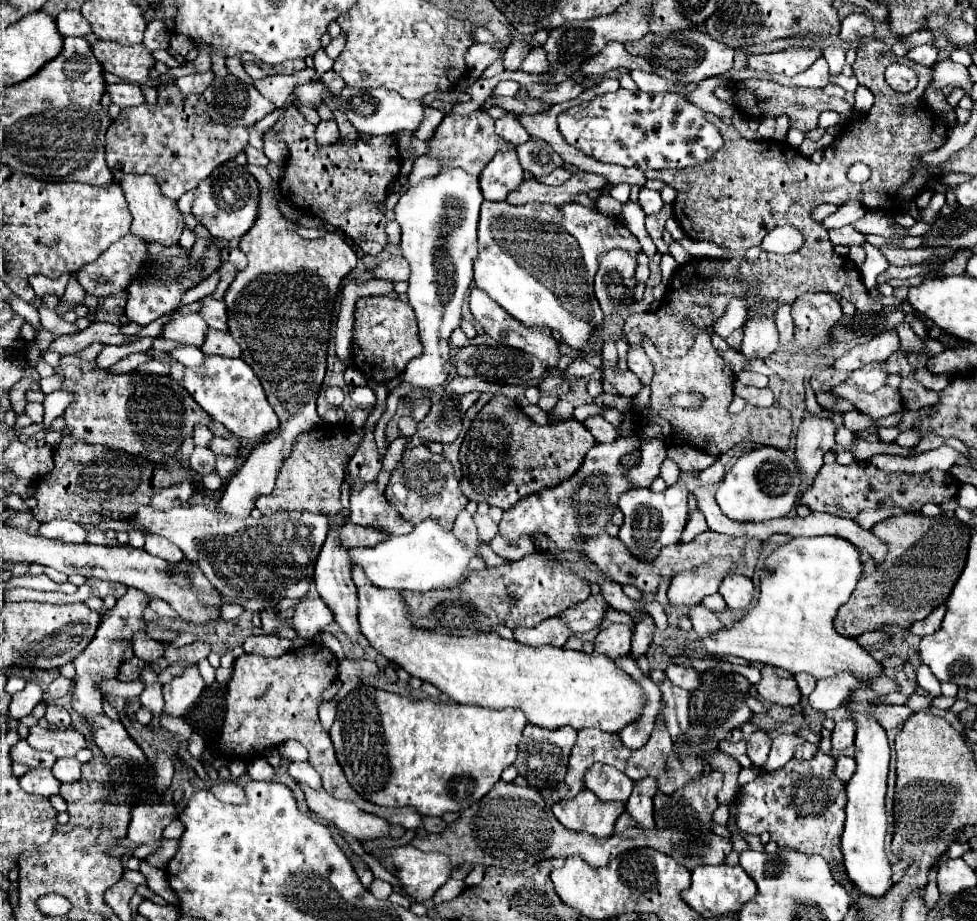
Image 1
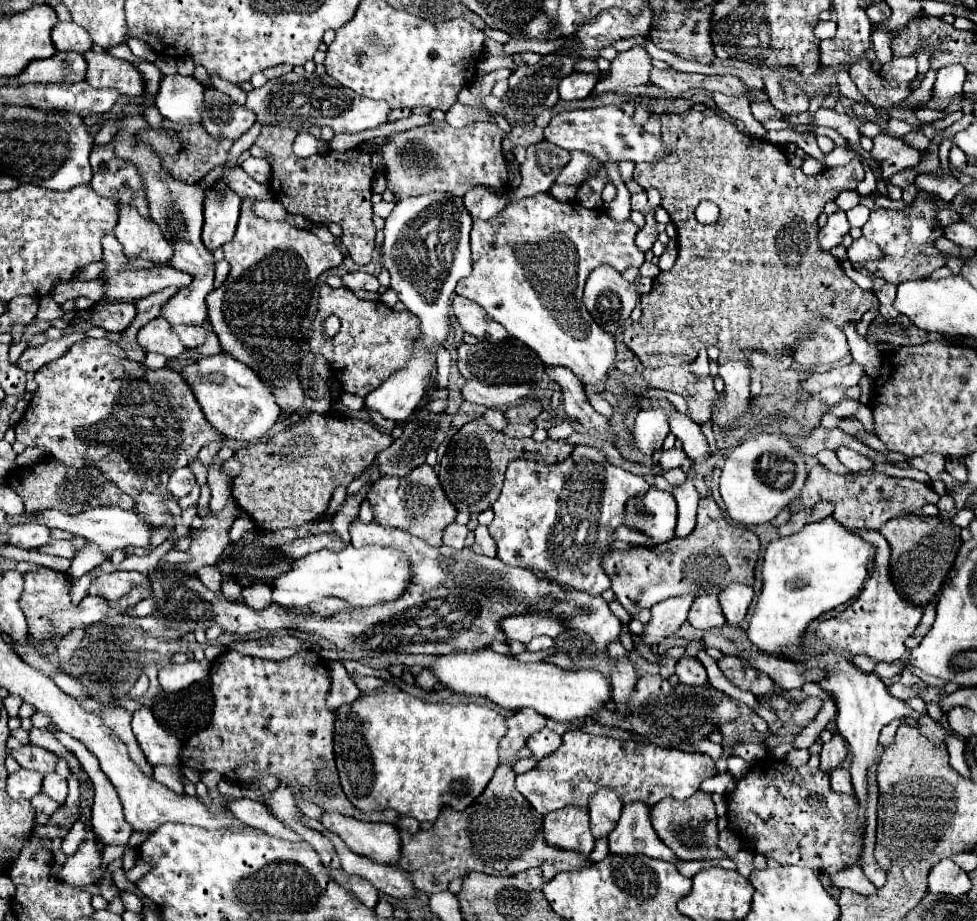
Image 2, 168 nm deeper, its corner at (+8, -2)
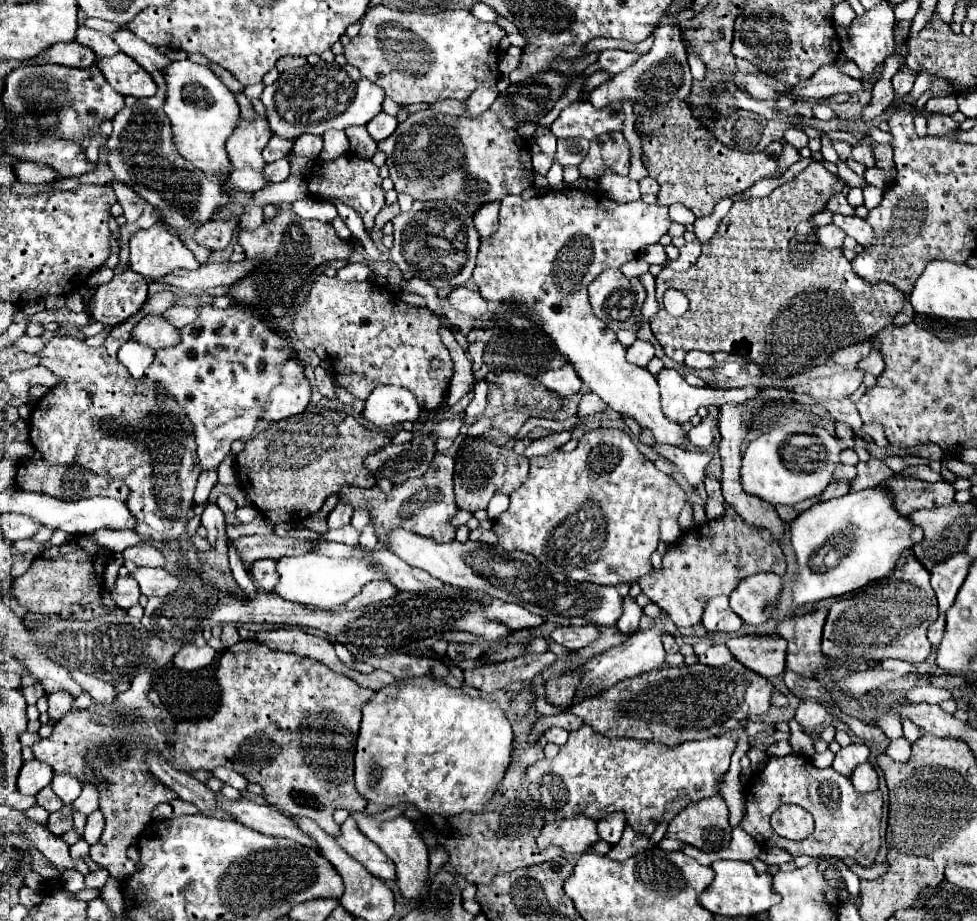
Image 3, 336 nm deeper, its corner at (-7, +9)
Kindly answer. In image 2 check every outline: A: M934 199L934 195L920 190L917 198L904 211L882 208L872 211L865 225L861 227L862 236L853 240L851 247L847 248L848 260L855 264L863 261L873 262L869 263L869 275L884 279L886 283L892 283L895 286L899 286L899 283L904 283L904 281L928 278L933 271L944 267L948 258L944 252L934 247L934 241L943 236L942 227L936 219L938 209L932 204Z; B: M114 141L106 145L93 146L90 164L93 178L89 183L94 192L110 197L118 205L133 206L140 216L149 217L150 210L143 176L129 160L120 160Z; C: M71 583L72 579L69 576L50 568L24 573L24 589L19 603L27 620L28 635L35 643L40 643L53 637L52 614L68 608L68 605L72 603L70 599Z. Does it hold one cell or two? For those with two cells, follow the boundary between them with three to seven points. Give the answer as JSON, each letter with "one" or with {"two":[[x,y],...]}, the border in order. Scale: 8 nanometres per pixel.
{"A":{"two":[[861,236],[871,240],[881,250],[881,257],[871,261]]},"B":"one","C":"one"}

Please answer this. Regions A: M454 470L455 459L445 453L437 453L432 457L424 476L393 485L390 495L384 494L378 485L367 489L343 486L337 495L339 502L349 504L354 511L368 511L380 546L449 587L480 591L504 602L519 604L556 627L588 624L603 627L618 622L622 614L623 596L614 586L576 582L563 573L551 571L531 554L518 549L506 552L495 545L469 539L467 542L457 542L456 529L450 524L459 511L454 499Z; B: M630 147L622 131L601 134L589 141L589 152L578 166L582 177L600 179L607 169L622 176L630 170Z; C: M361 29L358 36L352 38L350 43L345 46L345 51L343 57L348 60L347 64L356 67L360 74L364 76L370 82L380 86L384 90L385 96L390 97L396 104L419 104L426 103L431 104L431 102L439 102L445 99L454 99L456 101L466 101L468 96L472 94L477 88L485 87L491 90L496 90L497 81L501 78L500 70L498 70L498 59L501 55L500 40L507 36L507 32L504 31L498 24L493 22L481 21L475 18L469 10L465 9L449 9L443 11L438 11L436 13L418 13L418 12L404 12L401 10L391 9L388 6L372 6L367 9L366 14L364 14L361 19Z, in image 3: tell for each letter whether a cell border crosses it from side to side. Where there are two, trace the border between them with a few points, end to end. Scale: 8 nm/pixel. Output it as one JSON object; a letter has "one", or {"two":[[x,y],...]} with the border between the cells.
{"A":{"two":[[454,538],[452,541],[439,542],[403,527],[396,526],[386,535],[384,545]]},"B":"one","C":"one"}

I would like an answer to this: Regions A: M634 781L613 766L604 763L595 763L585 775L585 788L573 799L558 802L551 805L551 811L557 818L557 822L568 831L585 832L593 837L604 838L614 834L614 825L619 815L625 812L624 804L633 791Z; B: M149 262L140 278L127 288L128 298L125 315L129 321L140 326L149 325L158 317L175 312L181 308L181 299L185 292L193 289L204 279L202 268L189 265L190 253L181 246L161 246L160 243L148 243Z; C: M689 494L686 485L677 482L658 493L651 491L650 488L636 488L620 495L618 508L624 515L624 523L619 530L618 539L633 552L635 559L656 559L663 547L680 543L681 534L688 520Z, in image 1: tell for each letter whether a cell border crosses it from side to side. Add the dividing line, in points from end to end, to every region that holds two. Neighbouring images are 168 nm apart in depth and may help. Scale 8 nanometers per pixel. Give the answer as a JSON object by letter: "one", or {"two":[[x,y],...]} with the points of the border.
{"A":{"two":[[586,789],[588,788],[602,801],[620,801],[623,804]]},"B":"one","C":"one"}

